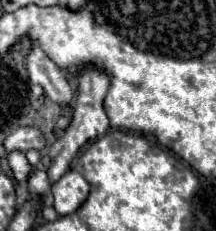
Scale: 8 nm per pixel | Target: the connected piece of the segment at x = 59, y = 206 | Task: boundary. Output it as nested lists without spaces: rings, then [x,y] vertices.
[[[70,169],[52,185],[56,213],[60,215],[74,213],[86,201],[88,193],[90,193],[90,183],[78,171]]]

